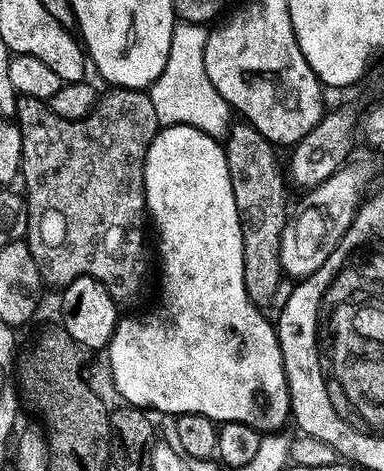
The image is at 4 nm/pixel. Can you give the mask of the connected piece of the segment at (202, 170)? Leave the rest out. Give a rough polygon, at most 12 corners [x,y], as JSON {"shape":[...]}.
{"shape":[[222,143],[144,164],[161,305],[107,349],[126,405],[290,423]]}

